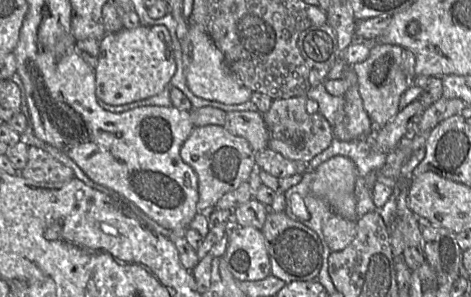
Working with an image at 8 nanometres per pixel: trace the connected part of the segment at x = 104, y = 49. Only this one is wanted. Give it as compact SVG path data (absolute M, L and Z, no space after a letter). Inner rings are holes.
M162 25L139 26L107 34L99 41L100 55L95 66L95 89L100 103L125 105L160 94L176 72L172 39Z

